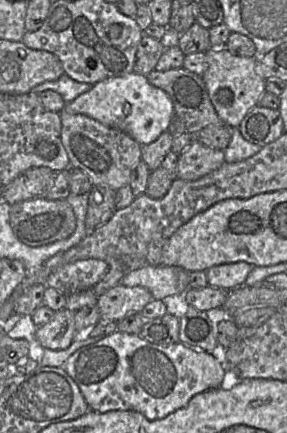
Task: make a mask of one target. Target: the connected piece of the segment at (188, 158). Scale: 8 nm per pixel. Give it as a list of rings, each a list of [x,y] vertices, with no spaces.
[[[196,141],[178,157],[178,178],[192,181],[218,169],[225,162],[223,150]]]

